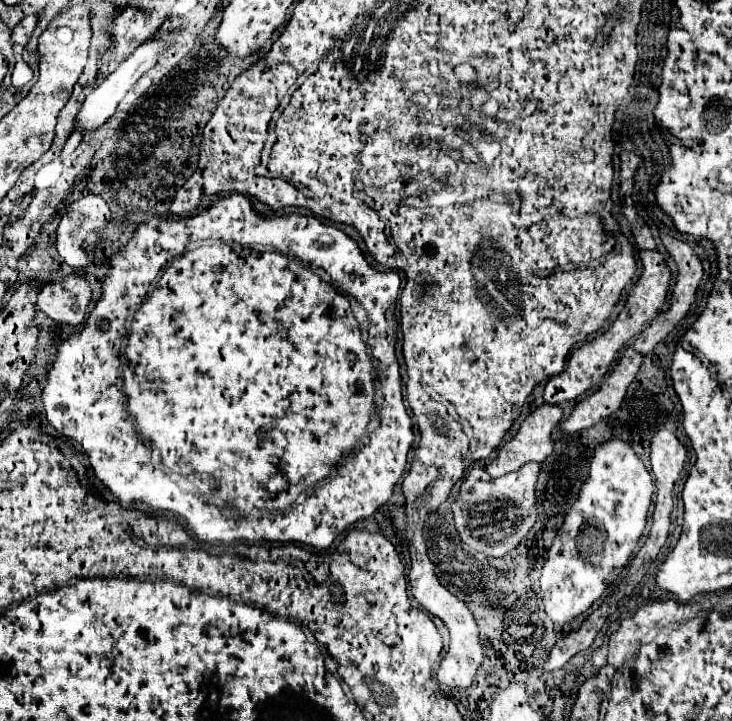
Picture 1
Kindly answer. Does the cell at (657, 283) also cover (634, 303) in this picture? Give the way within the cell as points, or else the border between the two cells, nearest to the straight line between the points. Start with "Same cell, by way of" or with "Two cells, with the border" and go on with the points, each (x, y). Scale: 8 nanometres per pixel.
Same cell, by way of (644, 290)

